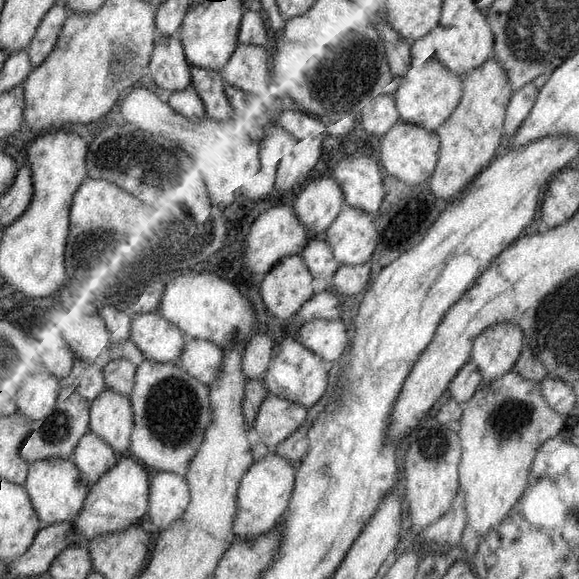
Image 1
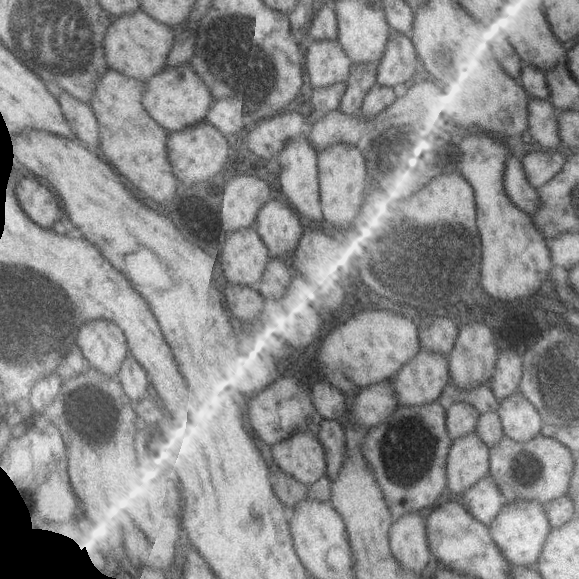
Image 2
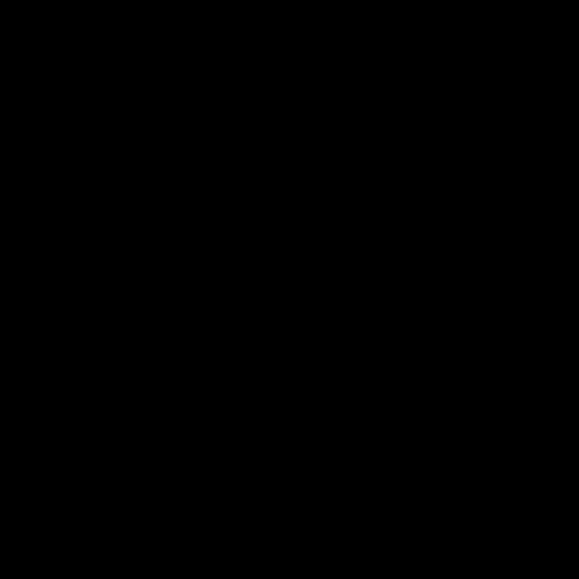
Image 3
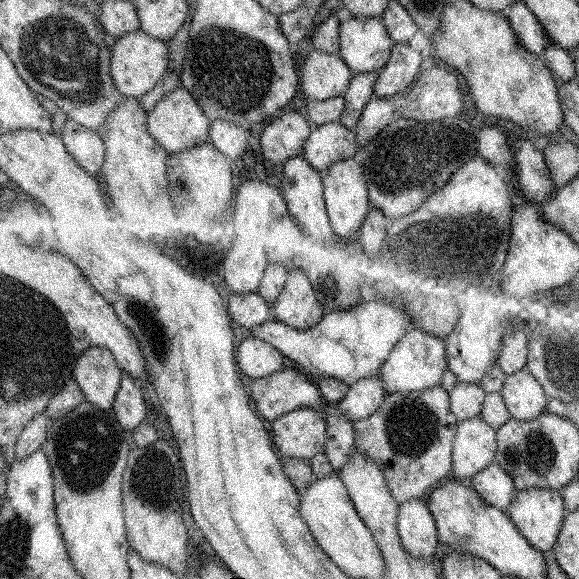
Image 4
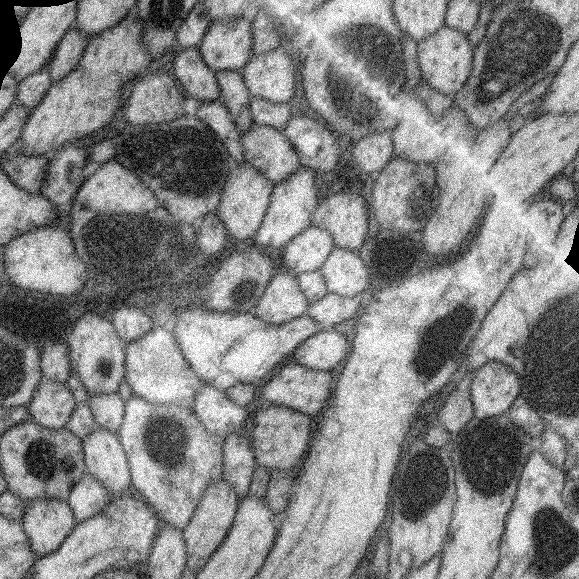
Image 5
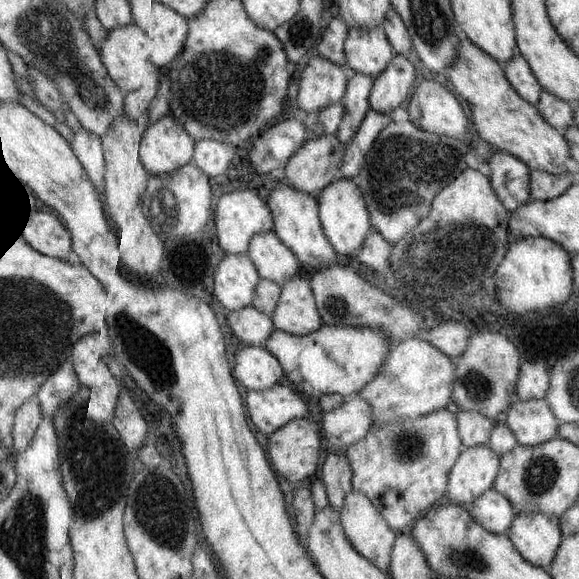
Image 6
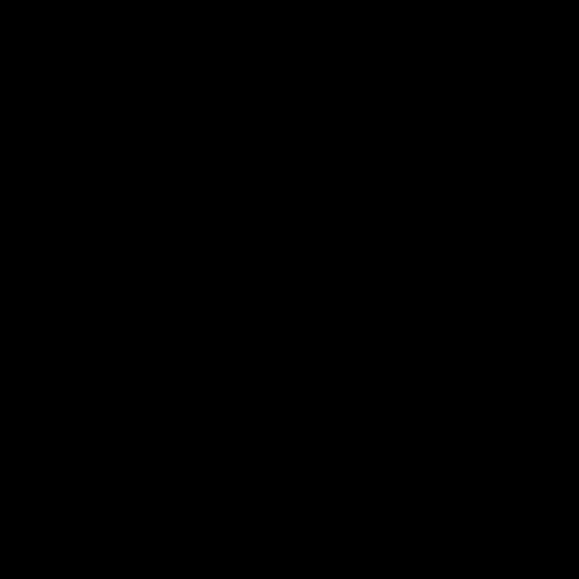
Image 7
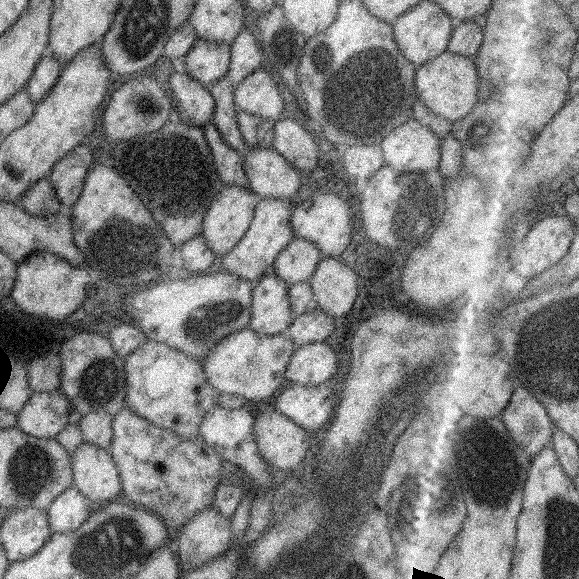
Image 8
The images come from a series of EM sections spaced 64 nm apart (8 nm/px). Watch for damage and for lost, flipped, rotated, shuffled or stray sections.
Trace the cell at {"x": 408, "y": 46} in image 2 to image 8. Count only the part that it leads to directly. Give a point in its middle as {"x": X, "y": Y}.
{"x": 194, "y": 104}

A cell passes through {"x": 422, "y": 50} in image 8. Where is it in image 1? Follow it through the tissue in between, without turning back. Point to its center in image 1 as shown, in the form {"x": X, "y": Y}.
{"x": 413, "y": 7}

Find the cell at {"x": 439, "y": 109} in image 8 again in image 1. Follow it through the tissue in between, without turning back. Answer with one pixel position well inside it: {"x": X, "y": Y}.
{"x": 463, "y": 40}

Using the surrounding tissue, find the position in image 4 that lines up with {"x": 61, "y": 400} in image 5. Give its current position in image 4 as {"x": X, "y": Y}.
{"x": 513, "y": 394}

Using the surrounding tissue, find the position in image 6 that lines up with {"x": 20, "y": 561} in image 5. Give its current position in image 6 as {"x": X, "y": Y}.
{"x": 562, "y": 572}

